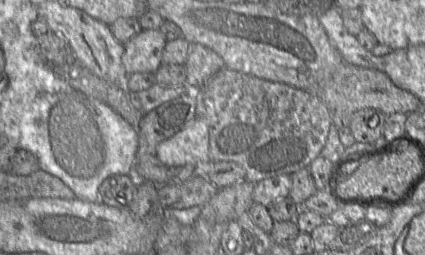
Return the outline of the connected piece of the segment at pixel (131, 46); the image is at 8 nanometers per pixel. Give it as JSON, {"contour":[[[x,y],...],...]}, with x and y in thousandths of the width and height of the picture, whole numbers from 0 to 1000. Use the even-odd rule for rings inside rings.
{"contour":[[[334,114],[292,173],[287,243],[304,294],[318,282],[360,282],[381,255],[384,196],[393,169],[374,114]]]}

